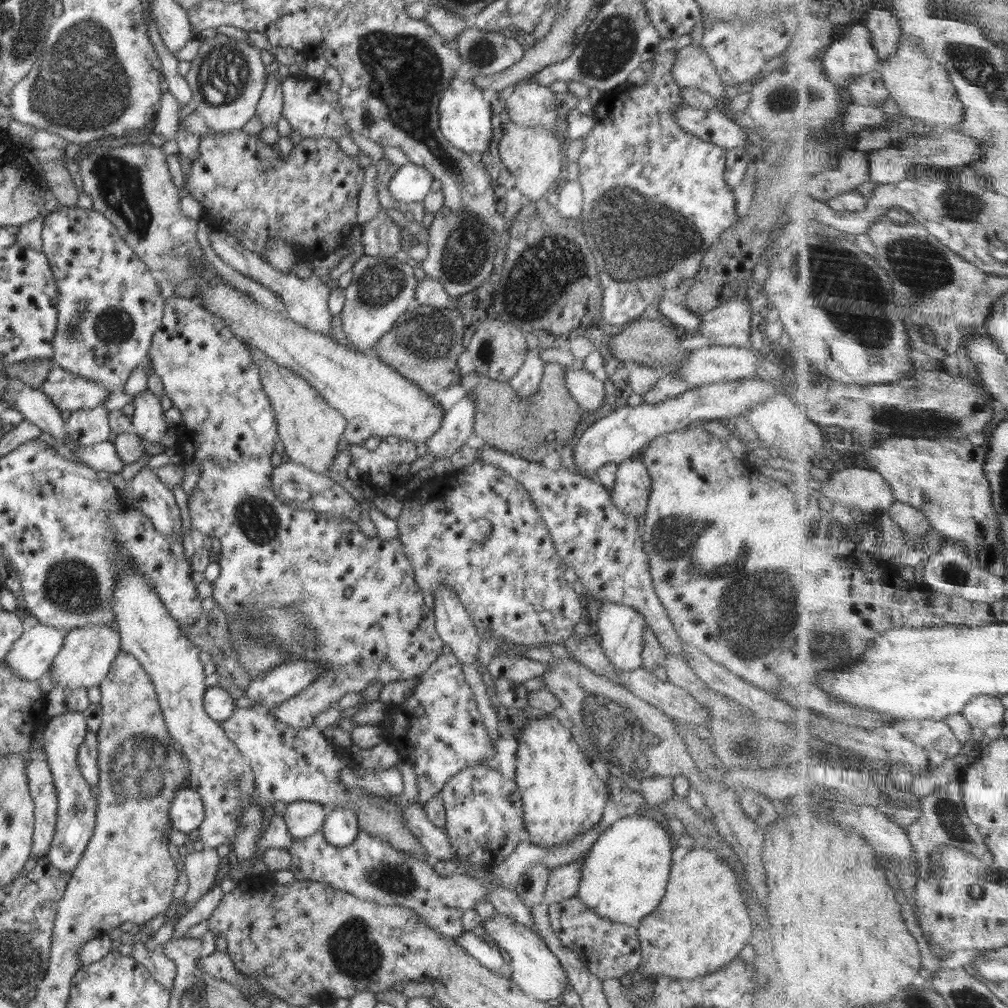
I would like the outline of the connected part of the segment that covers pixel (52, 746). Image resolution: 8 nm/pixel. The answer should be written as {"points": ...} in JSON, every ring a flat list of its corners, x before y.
{"points":[[67,712,54,716,45,722,43,735,44,751,54,785,56,786,57,817,54,839,50,844,46,858,58,870,73,871,80,861,95,829,96,795,90,793,91,787,80,775,77,752,89,732,87,720,82,712]]}

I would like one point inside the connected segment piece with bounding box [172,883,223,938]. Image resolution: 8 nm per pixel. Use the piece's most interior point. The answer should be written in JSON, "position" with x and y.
{"position":[205,906]}

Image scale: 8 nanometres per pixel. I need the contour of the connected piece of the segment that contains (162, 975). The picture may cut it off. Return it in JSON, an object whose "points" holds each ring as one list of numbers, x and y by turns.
{"points":[[129,941,132,943,131,957,145,966,151,977,171,993,174,990,174,979,177,971,174,961,170,960,160,949,152,951,144,943]]}

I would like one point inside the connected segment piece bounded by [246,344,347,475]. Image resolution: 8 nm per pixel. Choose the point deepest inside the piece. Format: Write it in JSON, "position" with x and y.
{"position":[310,429]}

